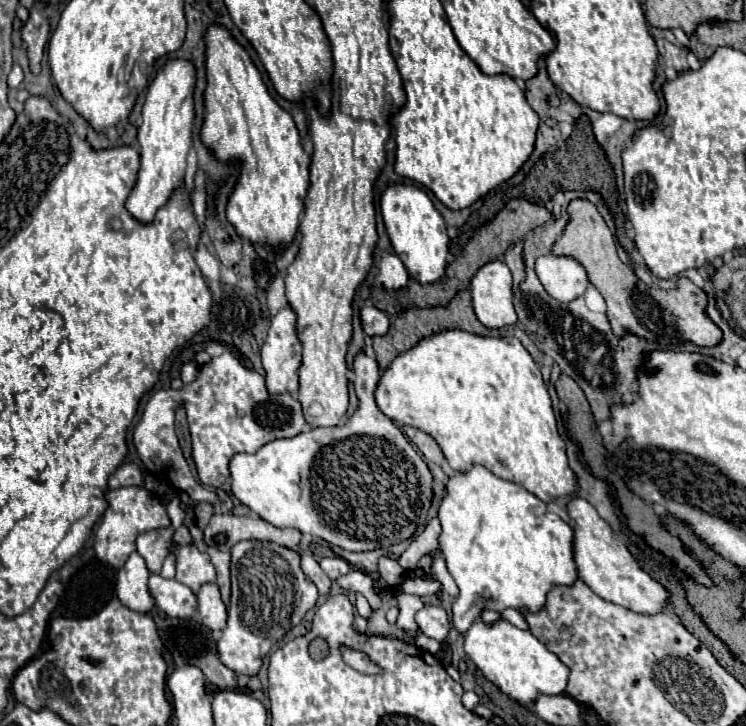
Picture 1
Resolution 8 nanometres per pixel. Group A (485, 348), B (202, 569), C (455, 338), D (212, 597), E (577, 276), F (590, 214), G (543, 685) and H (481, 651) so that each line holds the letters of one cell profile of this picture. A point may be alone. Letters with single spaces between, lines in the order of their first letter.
A C
B
D
E
F
G H

